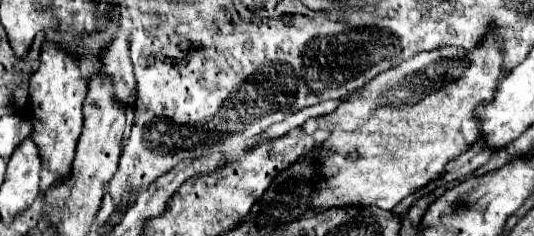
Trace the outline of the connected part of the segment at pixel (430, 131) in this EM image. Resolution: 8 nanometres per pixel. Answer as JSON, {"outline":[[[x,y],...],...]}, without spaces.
{"outline":[[[493,38],[477,46],[477,50],[443,46],[431,52],[421,52],[399,66],[381,72],[347,100],[341,100],[333,112],[307,120],[301,126],[305,134],[313,134],[319,128],[331,132],[331,136],[317,148],[315,160],[321,166],[321,176],[315,182],[317,198],[313,198],[313,210],[349,206],[379,206],[383,210],[393,210],[403,198],[439,178],[451,158],[467,152],[471,144],[479,140],[473,110],[479,102],[493,98],[499,82],[501,54],[497,52]]]}

